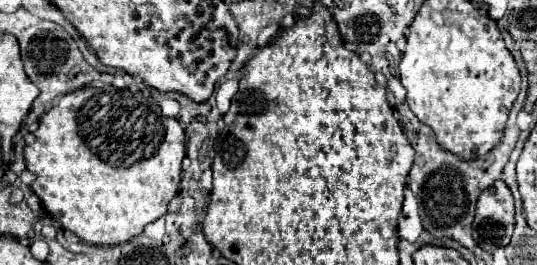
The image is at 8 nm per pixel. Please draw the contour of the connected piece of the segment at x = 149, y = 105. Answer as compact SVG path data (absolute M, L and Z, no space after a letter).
M106 85L106 87L84 87L84 89L78 89L76 93L66 93L64 97L58 99L58 103L40 117L38 121L38 129L34 131L34 141L30 145L24 147L24 157L26 157L26 169L30 173L36 175L34 183L30 185L32 191L40 197L42 201L42 207L44 211L60 223L60 227L64 231L72 231L76 233L82 241L86 243L92 243L92 245L118 245L118 243L126 243L128 239L140 235L144 231L144 227L152 221L156 221L158 217L162 217L166 213L166 207L168 203L174 199L174 195L180 191L180 163L184 159L184 145L182 145L182 139L184 139L184 133L182 133L182 125L172 119L172 117L166 117L158 103L152 99L152 97L144 97L142 91L132 91L128 87L124 89L116 89L112 85Z

